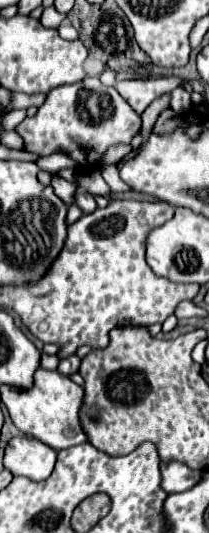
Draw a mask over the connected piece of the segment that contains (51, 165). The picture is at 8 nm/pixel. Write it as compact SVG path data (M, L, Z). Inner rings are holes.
M57 153L57 155L53 155L53 157L43 157L43 159L37 159L35 163L39 165L39 169L43 169L43 171L47 171L47 173L59 171L59 169L63 169L63 167L73 167L73 169L75 169L73 161L69 161L69 157L61 157L59 153Z

